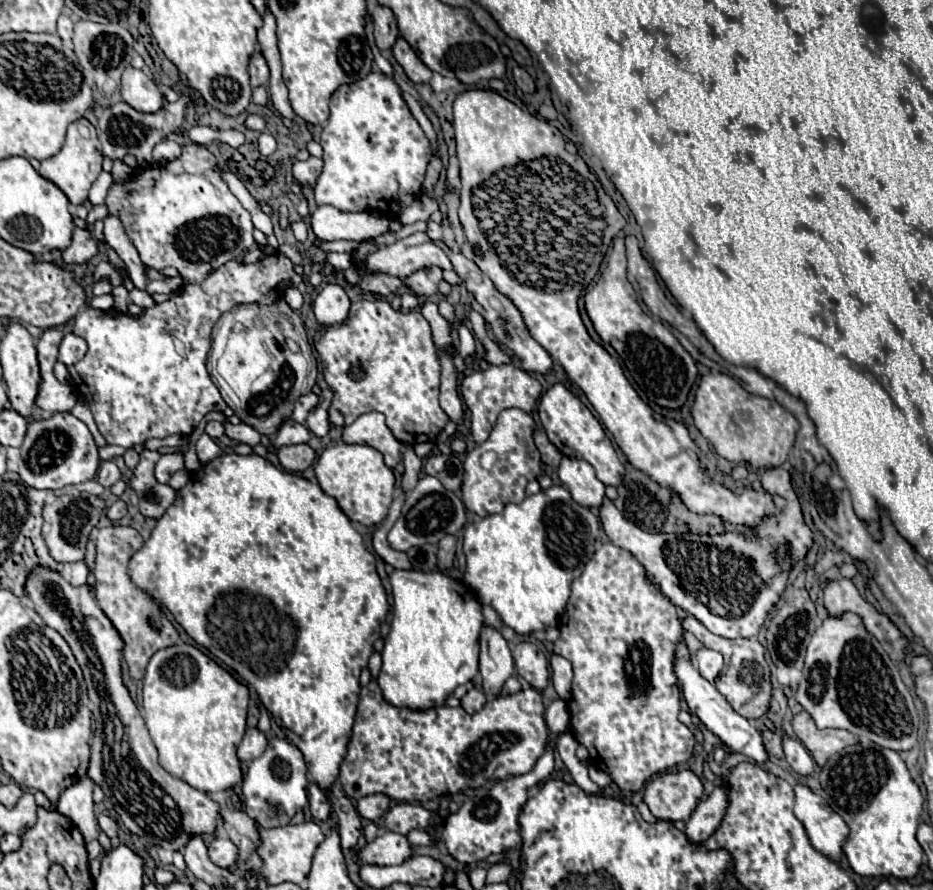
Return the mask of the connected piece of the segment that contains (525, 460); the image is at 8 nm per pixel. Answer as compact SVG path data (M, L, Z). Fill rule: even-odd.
M518 408L504 410L498 416L498 422L496 422L490 438L466 454L464 480L462 480L462 500L470 512L484 518L488 514L500 512L510 502L518 504L526 498L526 494L524 494L526 484L530 480L538 478L540 464L542 464L540 454L538 454L534 440L532 440L534 428L536 428L536 422L530 414L526 414ZM490 452L494 454L494 460L490 466L484 466L482 456L490 454Z

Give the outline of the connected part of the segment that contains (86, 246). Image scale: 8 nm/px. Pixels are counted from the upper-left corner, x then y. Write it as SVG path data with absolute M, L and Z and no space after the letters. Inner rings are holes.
M82 228L74 230L72 244L62 252L64 264L86 264L98 254L98 240Z

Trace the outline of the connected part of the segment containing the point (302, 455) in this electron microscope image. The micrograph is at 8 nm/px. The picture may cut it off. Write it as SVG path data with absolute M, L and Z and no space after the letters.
M308 444L284 446L282 450L278 450L278 460L284 470L288 470L292 474L300 474L314 464L316 452Z

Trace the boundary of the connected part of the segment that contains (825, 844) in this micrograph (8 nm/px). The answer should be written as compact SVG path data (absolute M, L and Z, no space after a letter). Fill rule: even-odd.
M794 784L794 796L796 796L796 800L794 800L794 816L804 824L812 846L814 846L818 852L826 854L828 858L840 860L842 844L844 844L844 840L846 840L846 836L848 836L848 826L846 826L846 822L824 802L822 796L814 794L806 784Z

